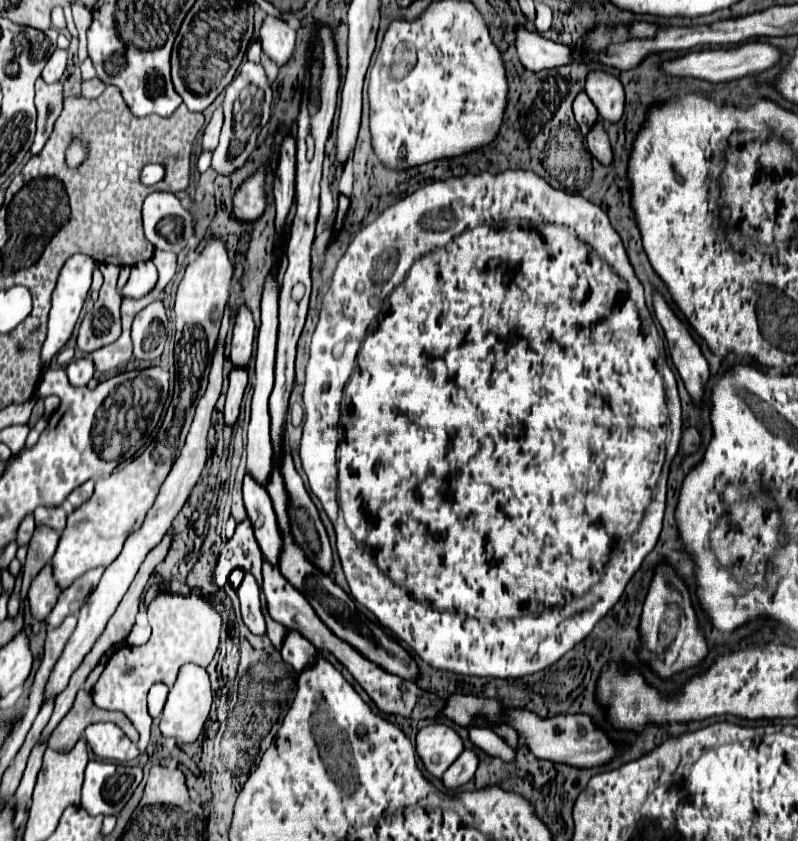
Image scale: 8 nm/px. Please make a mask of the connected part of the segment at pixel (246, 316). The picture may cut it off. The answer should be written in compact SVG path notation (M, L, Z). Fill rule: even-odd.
M246 304L238 308L234 330L232 330L232 354L230 360L234 366L246 366L252 356L252 342L254 342L254 320L252 312Z

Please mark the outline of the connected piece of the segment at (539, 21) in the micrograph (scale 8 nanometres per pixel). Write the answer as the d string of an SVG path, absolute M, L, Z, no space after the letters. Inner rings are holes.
M536 4L536 20L534 26L538 32L546 32L552 26L552 12L546 4Z

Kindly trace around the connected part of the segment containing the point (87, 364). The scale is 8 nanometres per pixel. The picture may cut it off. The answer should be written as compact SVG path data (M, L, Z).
M90 358L74 360L66 366L66 374L72 386L86 386L94 376L94 364L90 362Z

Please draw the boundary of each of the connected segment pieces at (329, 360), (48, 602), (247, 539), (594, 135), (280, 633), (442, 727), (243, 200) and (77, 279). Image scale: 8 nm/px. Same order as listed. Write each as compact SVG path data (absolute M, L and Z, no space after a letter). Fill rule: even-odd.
M506 170L506 172L496 174L496 176L492 176L488 172L466 174L466 176L460 176L460 178L448 178L444 182L438 180L438 182L426 184L426 186L418 188L414 194L410 194L410 196L402 198L400 202L396 202L394 206L386 208L374 222L370 222L366 228L362 228L354 236L354 240L350 242L346 254L340 258L340 262L338 262L338 266L334 270L330 290L322 298L320 320L318 320L316 330L312 334L310 358L308 358L308 366L306 366L304 412L306 412L304 414L304 426L302 426L304 434L302 434L302 444L300 444L302 466L304 466L304 472L308 476L312 492L318 496L318 500L322 502L324 512L328 514L328 518L332 520L332 524L336 528L338 556L340 556L340 562L342 562L342 568L344 568L350 592L356 598L357 604L366 606L382 627L388 628L392 634L396 634L400 640L408 644L430 666L440 668L440 670L452 670L452 672L458 672L458 674L490 676L490 678L520 678L520 676L534 674L534 672L540 672L540 670L552 666L558 658L562 658L578 642L582 642L590 634L590 630L596 626L596 622L608 614L608 610L614 606L614 602L618 602L618 598L622 596L628 580L634 576L634 572L640 568L642 560L652 552L658 541L666 507L669 468L678 451L682 437L682 409L681 402L678 400L675 374L670 370L670 366L666 364L664 342L658 336L658 330L654 326L651 312L646 306L644 288L640 284L639 279L634 276L634 270L632 270L632 266L628 262L624 244L622 244L620 236L616 234L616 230L610 226L610 220L608 220L606 212L602 208L598 208L596 204L584 200L580 194L562 194L562 190L552 188L538 174L526 172L526 170ZM598 256L602 256L608 264L612 264L612 270ZM662 378L666 382L666 400L664 400ZM342 400L344 400L346 408L342 412L342 418L344 418L342 420L344 438L340 442L338 430ZM668 426L671 432L671 439L666 446ZM338 444L340 444L340 464L338 464L337 472L336 448L338 448ZM338 510L342 510L342 518L344 518L342 524L346 524L346 526L340 526L336 522L338 520Z
M44 566L40 574L32 580L28 590L28 604L30 604L32 618L36 622L42 622L52 612L58 596L60 590L58 584L54 582L54 576L50 574L50 566Z
M246 518L236 526L236 532L226 541L217 560L214 571L215 582L222 588L235 568L243 568L244 572L254 574L258 585L262 588L262 552L252 532L252 524Z
M598 122L598 126L594 126L594 130L590 130L590 134L586 136L586 142L588 142L590 154L602 166L610 166L610 162L612 162L612 148L610 148L610 142L608 142L608 134L602 128L600 122Z
M261 590L260 599L262 604L262 612L264 614L265 622L266 622L266 635L270 640L272 640L272 644L274 644L274 648L276 650L280 650L280 646L282 646L282 642L284 642L284 634L286 634L286 628L283 625L278 624L278 622L274 621L269 615L267 609L266 598Z
M428 724L416 734L416 756L434 778L442 778L446 768L462 754L462 750L464 742L446 724Z
M262 166L252 178L248 178L234 196L234 216L242 222L254 222L262 216L264 200L264 176L266 168Z
M74 254L72 258L66 260L64 268L60 270L58 276L58 284L52 292L52 310L50 310L50 318L48 318L48 336L46 342L42 346L42 362L44 366L48 366L48 362L52 360L52 356L56 352L60 352L60 348L68 342L68 338L72 336L74 324L78 320L78 314L82 310L82 304L90 291L90 282L92 282L92 270L96 268L96 262L90 256L84 254Z

